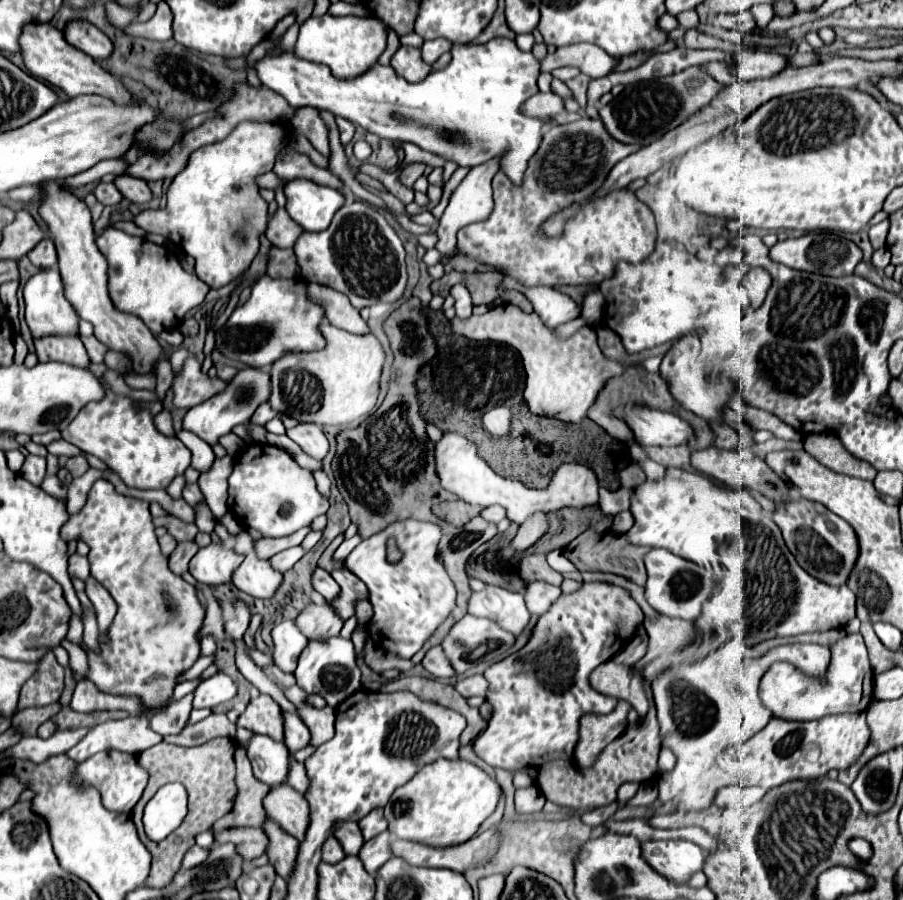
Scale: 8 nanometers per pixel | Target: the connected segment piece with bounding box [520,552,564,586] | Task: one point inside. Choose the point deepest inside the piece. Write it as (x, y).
(534, 567)

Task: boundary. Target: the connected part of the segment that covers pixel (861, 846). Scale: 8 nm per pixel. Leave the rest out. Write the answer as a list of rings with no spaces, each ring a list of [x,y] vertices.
[[[857,838],[851,840],[849,843],[849,848],[851,852],[860,860],[869,860],[872,856],[872,847],[864,839]]]

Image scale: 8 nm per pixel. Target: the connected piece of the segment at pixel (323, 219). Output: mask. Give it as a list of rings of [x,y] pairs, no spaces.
[[[290,180],[284,186],[286,212],[306,232],[322,232],[330,226],[330,220],[346,198],[340,190],[316,184],[312,180]]]

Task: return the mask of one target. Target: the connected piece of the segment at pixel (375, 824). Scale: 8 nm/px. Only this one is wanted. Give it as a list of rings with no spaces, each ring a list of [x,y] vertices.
[[[382,808],[372,810],[368,816],[364,816],[364,818],[358,822],[358,826],[360,826],[362,836],[364,836],[366,840],[378,836],[380,832],[384,832],[384,830],[388,828],[388,822],[386,822],[386,818],[384,818],[384,810],[382,810]]]

